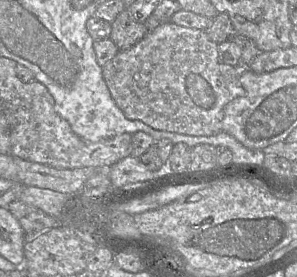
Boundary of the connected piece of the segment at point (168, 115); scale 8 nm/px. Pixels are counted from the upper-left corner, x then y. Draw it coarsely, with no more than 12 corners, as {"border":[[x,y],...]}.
{"border":[[162,21],[103,67],[126,118],[210,136],[246,94],[206,31]]}

